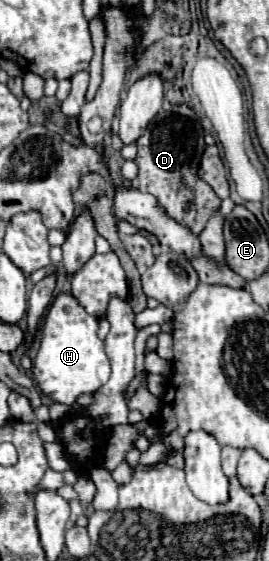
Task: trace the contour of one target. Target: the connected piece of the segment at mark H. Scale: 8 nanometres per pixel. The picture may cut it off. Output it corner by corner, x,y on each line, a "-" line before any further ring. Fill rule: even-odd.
58,293
50,303
44,327
40,349
32,367
34,379
42,393
54,403
74,405
80,395
94,393
110,377
110,363
104,351
104,341
98,339
100,319
86,313
86,309
70,293

